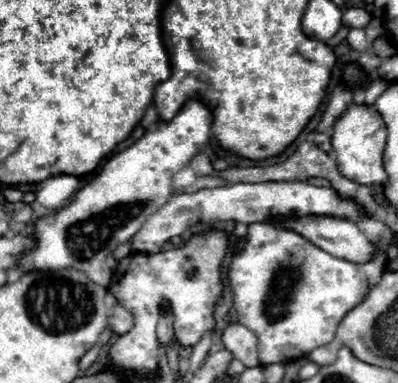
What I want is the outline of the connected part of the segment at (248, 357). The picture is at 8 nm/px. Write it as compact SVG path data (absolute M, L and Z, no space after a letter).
M242 323L226 325L222 331L222 343L246 367L260 365L258 363L258 349L256 349L256 335L252 335L252 331L248 331L248 327L244 327Z

